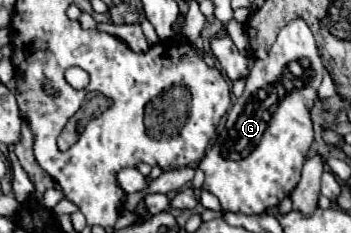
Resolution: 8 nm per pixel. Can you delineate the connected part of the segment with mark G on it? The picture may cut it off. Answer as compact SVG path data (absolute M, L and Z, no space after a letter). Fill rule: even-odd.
M299 18L281 28L265 60L265 68L257 68L255 60L243 96L235 100L227 114L227 132L219 136L199 164L205 172L203 190L215 194L223 210L263 214L277 206L299 184L301 166L313 142L309 112L315 104L323 74L325 66L317 52L315 38L309 26Z

